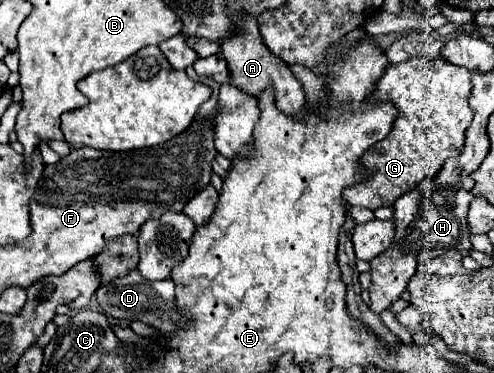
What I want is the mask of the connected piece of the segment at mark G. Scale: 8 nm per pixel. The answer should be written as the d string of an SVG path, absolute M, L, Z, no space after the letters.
M421 56L401 64L389 64L375 92L365 102L391 102L397 108L397 118L385 140L373 144L361 158L361 168L367 178L343 190L347 204L369 210L391 206L399 196L415 188L415 184L435 176L447 158L459 156L465 130L473 120L473 110L467 104L469 92L471 72L449 64L441 56L435 60Z

